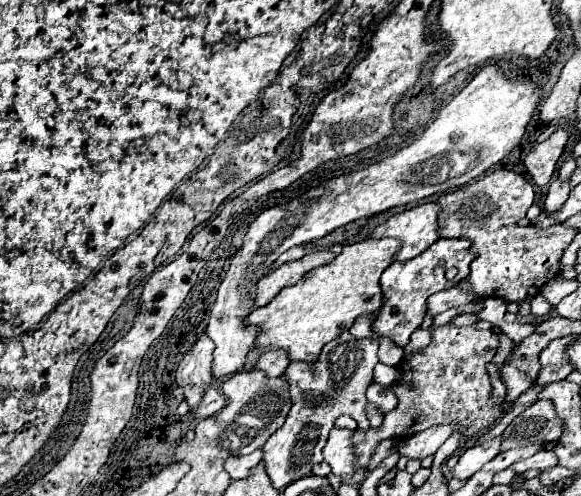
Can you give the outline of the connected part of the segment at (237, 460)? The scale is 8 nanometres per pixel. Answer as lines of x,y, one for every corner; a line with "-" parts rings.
258,448
258,450
250,452
250,454
246,454
246,456
230,456
230,458
226,460
224,468
228,470
228,474
230,474
230,478
232,478
232,480
246,478
246,476
250,474
250,470
252,470
254,466
258,466
258,464
260,464
262,454
264,454
264,452

